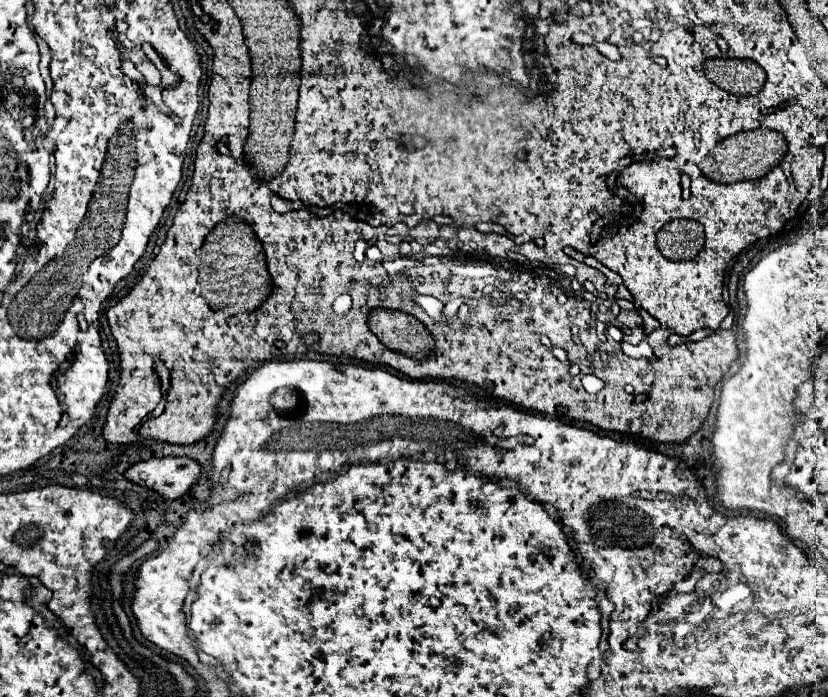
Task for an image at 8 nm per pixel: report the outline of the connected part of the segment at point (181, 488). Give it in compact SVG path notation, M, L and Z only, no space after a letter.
M150 458L146 462L138 462L124 472L124 478L130 482L152 490L164 500L180 498L190 490L190 486L198 480L200 466L190 458Z

